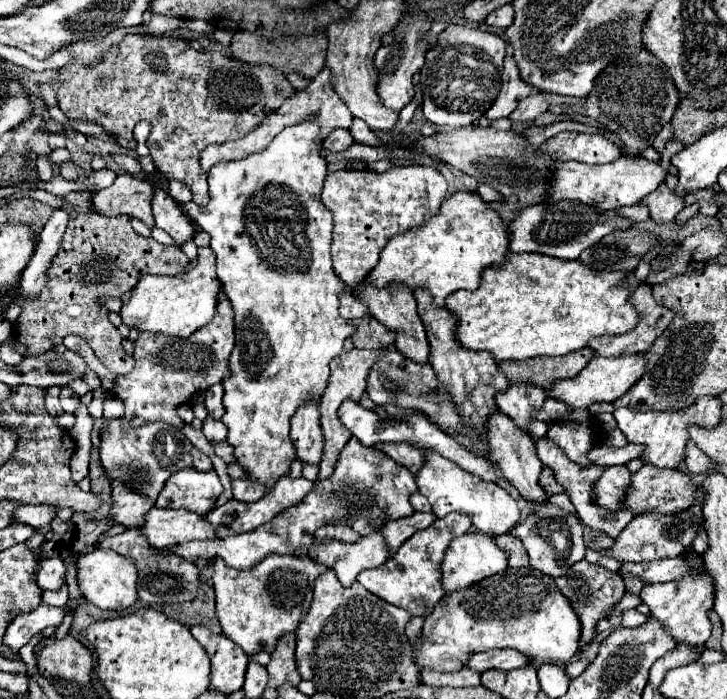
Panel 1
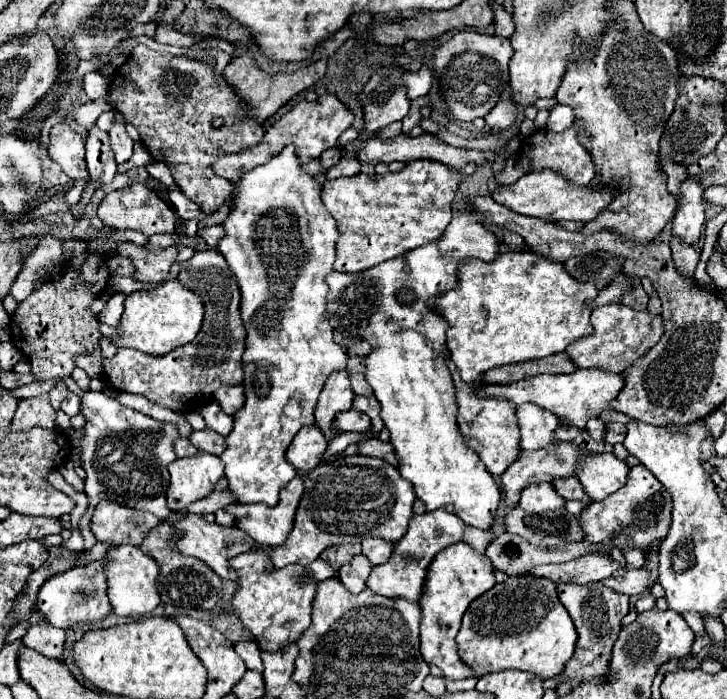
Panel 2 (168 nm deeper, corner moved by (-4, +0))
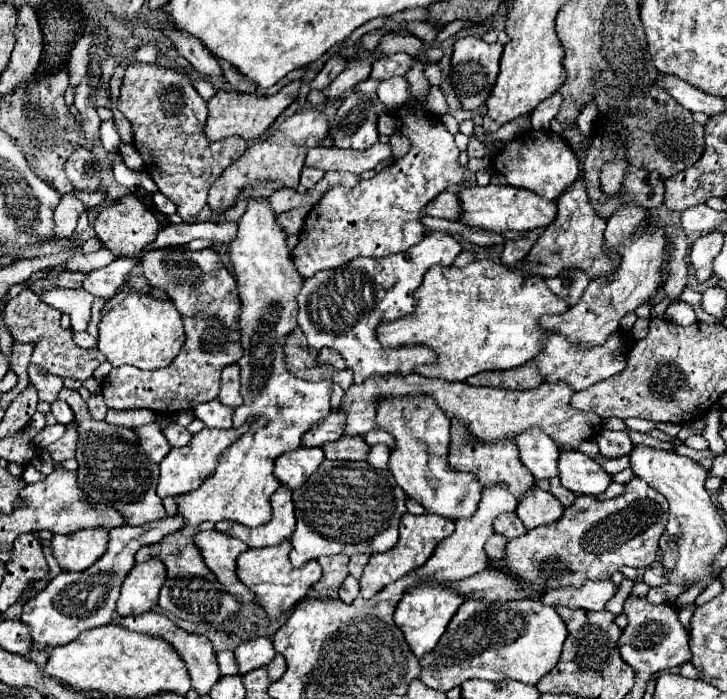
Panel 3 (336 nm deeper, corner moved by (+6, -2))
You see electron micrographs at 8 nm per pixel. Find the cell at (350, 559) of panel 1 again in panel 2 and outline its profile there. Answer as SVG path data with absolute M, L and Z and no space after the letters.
M359 554L359 556L355 556L355 560L351 560L351 564L345 564L341 568L339 576L341 576L343 586L351 594L359 594L359 592L365 590L365 582L369 578L369 572L371 572L369 560L363 554Z

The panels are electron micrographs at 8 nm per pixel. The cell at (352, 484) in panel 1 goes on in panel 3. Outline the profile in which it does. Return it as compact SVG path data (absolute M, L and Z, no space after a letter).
M323 460L305 486L293 490L297 528L291 534L289 560L295 568L329 554L377 554L397 544L399 518L407 512L405 492L393 482L389 470L371 468L367 462Z

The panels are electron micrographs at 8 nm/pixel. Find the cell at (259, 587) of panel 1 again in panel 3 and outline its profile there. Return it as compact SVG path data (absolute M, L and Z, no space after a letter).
M283 542L273 548L249 548L241 552L237 558L237 576L239 580L255 594L255 602L265 610L269 620L277 620L287 614L301 598L305 598L307 590L321 578L321 566L311 560L299 570L289 564L289 542Z

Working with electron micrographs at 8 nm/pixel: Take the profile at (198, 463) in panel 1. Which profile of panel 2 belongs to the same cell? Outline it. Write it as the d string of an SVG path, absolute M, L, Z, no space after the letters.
M177 438L175 442L173 442L173 448L175 448L175 454L177 454L177 458L185 458L185 456L193 456L193 452L199 452L193 444L189 444L189 440L187 438Z

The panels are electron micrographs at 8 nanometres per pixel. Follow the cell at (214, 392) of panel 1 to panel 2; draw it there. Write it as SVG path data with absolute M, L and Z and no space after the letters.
M243 384L219 388L219 392L215 392L215 400L217 400L219 406L223 408L223 412L235 414L235 412L245 404L245 390L243 390Z

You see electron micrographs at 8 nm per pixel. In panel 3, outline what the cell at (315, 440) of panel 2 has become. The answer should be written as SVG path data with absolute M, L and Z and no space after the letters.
M297 448L293 452L281 454L275 462L275 476L281 484L289 486L291 490L299 488L323 462L323 450L321 448Z

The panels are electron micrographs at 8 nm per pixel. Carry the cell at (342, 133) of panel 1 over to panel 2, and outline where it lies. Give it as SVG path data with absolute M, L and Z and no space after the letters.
M329 148L329 150L325 150L323 154L321 154L321 166L323 166L323 170L329 170L329 168L333 168L337 162L339 162L339 158L341 158L341 154L339 154L339 150L337 148Z

